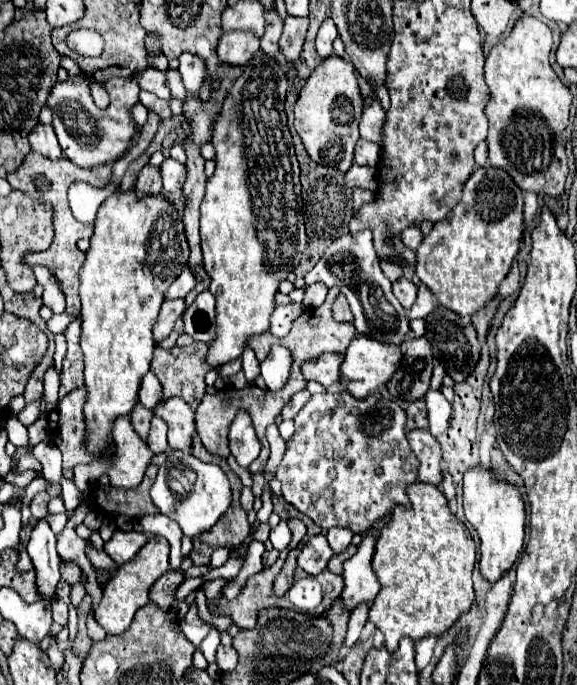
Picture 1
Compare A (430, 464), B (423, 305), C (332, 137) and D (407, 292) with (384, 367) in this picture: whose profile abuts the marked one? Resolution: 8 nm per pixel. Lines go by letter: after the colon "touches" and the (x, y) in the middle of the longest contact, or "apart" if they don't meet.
A: apart
B: apart
C: apart
D: apart

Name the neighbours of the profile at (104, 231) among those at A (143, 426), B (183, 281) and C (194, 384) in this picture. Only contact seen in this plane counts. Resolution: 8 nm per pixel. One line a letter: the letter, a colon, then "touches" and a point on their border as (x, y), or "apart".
A: touches (133, 407)
B: touches (173, 281)
C: touches (151, 358)

